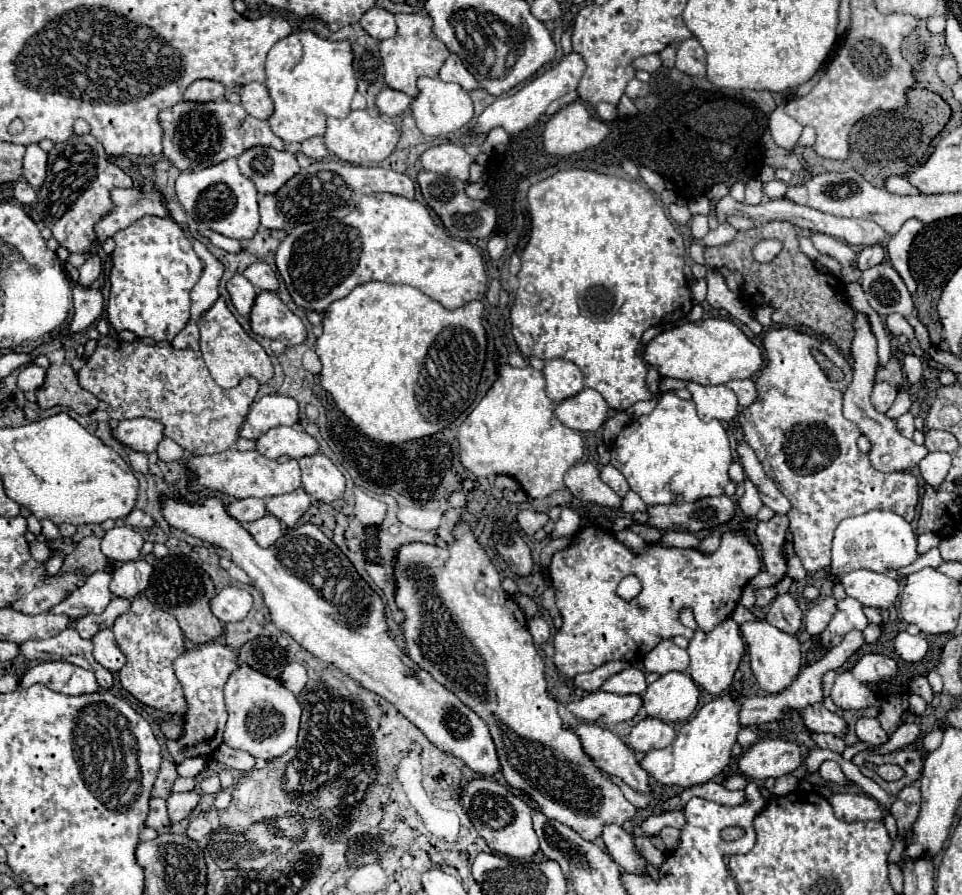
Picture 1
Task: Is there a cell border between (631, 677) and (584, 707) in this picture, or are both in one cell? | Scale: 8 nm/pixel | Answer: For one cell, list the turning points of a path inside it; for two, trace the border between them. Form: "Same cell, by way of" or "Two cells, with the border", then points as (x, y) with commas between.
Two cells, with the border (600, 691), (620, 695), (641, 695)

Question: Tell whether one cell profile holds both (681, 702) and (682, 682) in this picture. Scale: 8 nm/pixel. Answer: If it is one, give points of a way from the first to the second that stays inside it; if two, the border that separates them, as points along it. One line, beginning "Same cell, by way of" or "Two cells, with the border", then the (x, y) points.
Same cell, by way of (676, 692)

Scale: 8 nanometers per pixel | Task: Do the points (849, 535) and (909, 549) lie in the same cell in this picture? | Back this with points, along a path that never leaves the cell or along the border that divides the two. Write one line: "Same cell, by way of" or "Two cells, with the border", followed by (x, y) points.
Same cell, by way of (864, 525), (894, 548)

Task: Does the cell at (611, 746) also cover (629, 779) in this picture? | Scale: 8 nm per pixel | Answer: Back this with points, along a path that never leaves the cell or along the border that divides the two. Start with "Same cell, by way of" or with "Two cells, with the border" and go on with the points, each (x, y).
Same cell, by way of (619, 762)

